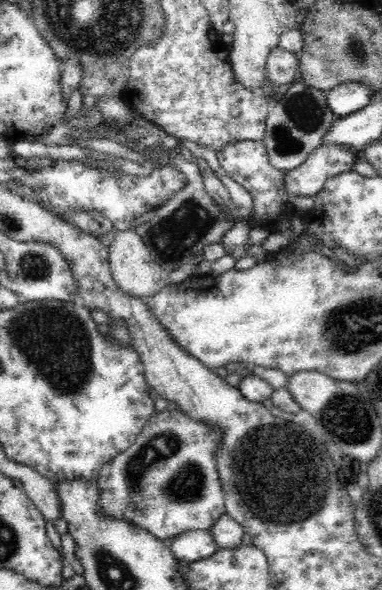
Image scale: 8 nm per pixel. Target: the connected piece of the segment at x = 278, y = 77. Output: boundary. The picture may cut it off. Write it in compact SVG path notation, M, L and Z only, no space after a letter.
M280 47L273 48L268 54L265 76L276 85L286 85L296 80L300 59L298 54Z

